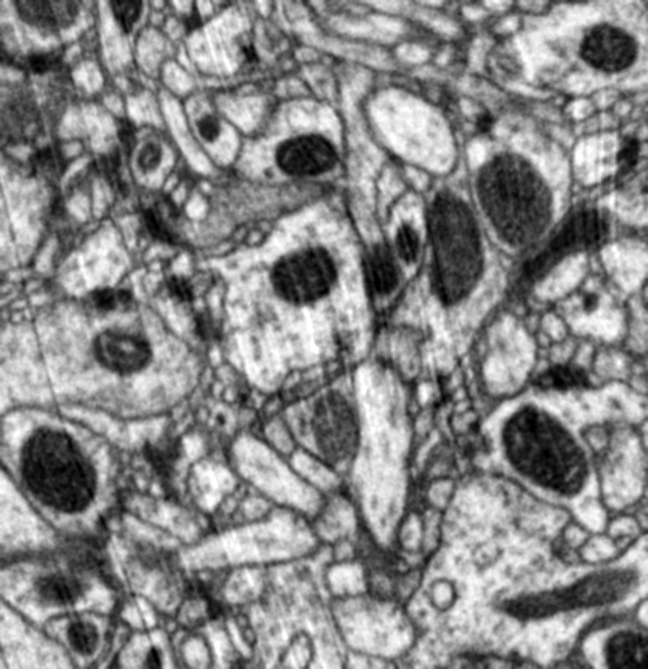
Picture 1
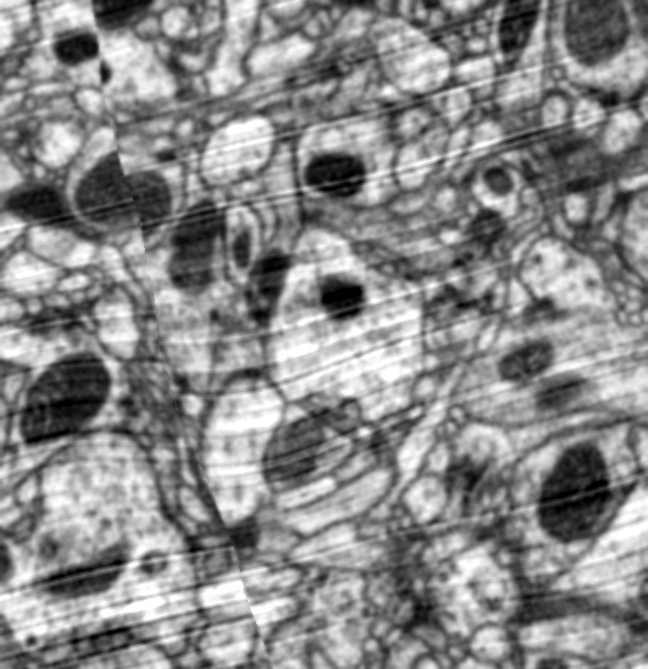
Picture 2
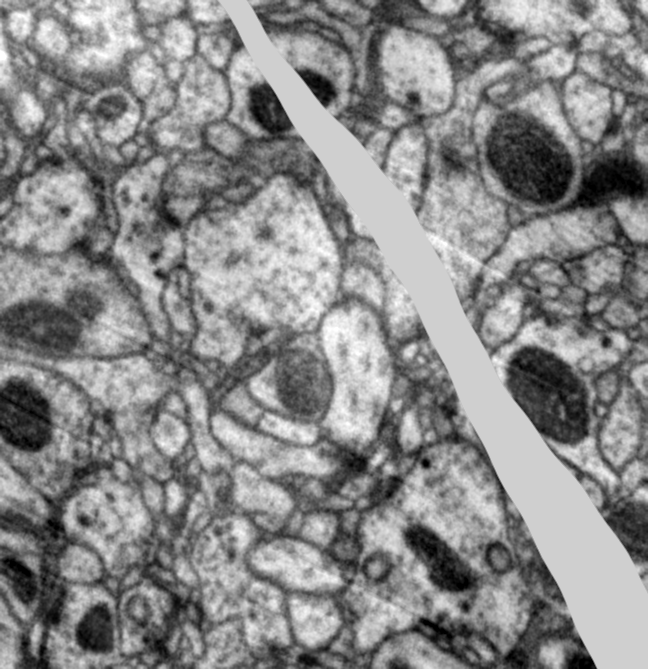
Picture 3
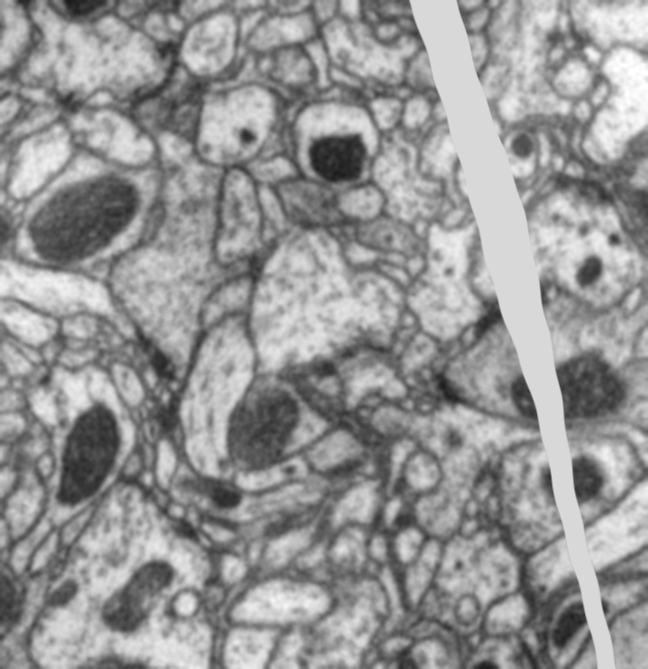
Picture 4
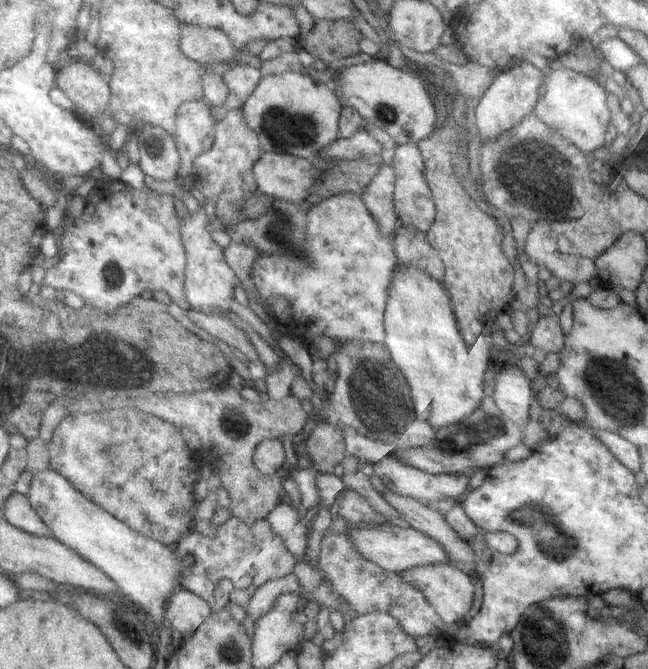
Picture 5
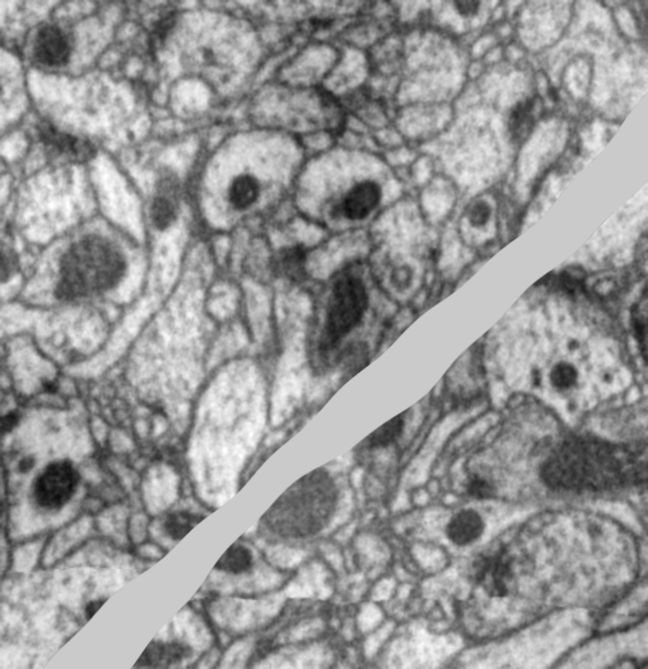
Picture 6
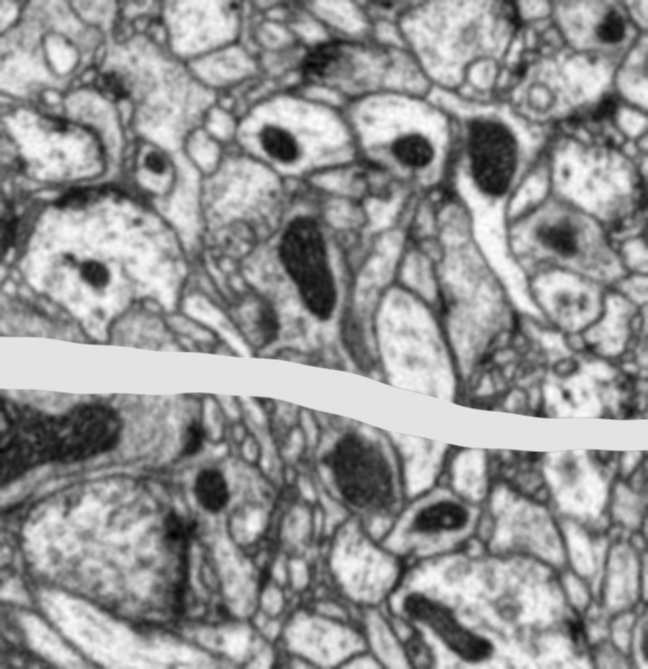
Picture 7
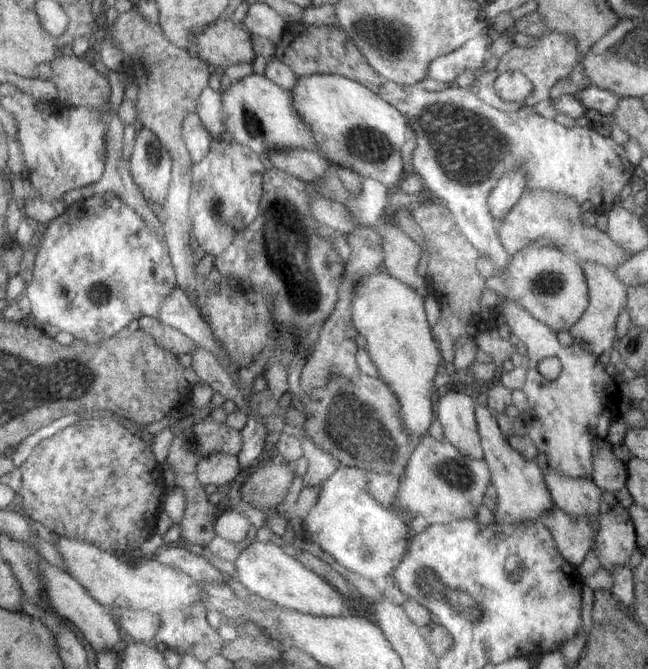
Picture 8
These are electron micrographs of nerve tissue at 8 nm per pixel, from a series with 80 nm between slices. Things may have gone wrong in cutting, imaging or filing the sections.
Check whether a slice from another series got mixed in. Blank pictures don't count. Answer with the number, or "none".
none

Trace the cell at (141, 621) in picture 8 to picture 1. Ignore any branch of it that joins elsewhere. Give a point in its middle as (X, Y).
(142, 616)

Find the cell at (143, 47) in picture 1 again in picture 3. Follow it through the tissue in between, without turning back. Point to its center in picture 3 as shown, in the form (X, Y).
(157, 3)

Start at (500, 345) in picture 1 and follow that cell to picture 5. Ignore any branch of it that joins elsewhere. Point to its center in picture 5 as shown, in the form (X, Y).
(549, 338)

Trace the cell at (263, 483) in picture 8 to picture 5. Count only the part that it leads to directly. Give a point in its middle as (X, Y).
(326, 447)

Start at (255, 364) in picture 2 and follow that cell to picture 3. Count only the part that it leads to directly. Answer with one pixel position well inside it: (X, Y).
(360, 282)

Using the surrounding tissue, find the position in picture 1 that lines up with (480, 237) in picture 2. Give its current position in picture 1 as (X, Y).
(164, 217)

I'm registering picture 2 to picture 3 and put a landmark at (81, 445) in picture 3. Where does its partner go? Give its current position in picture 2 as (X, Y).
(510, 521)

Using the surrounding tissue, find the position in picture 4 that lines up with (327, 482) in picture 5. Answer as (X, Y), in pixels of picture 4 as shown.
(348, 501)

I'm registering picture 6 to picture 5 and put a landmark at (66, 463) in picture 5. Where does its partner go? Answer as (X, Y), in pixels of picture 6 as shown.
(626, 562)

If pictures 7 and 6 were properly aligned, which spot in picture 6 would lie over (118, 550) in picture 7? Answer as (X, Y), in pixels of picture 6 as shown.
(545, 581)

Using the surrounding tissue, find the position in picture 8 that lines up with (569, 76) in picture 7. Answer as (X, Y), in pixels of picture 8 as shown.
(542, 60)

